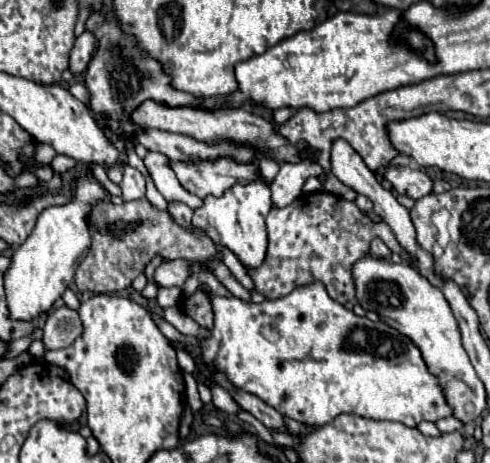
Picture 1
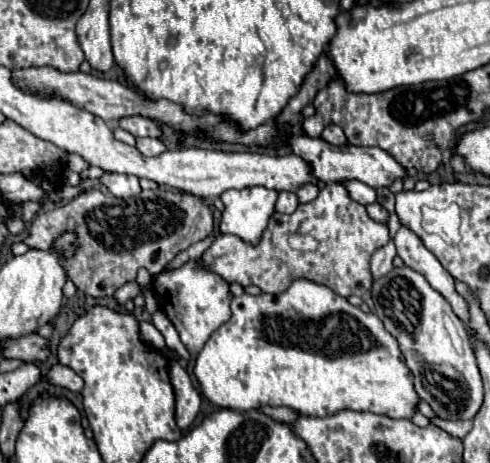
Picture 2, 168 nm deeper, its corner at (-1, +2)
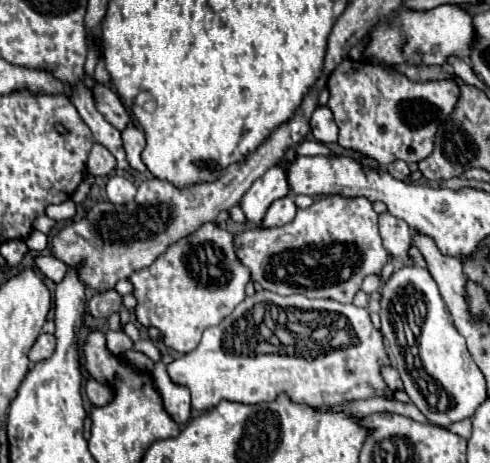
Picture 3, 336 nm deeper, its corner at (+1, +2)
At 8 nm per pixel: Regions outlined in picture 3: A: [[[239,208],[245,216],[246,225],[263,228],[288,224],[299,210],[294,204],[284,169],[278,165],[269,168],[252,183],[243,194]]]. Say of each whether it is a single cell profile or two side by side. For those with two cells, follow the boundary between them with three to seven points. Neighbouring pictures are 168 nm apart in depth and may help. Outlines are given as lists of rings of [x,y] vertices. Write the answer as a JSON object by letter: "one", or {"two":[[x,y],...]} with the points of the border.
{"A":{"two":[[290,195],[284,195],[276,199],[267,208],[259,224]]}}

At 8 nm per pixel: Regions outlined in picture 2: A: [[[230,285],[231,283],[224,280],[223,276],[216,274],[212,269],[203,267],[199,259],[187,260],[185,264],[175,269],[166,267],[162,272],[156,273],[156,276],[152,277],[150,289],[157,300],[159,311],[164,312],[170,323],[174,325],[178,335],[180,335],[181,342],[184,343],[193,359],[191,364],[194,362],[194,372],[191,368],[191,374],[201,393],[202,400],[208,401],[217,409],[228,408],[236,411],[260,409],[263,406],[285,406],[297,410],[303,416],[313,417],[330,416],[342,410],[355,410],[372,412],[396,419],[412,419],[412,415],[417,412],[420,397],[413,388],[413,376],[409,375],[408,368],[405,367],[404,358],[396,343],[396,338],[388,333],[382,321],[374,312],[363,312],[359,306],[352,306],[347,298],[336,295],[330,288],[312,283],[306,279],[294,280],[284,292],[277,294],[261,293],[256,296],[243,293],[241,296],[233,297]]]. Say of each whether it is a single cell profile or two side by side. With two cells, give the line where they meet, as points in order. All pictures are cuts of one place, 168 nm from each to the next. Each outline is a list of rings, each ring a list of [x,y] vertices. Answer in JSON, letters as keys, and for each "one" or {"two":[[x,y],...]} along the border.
{"A":{"two":[[233,297],[230,300],[229,318],[207,338],[194,358]]}}

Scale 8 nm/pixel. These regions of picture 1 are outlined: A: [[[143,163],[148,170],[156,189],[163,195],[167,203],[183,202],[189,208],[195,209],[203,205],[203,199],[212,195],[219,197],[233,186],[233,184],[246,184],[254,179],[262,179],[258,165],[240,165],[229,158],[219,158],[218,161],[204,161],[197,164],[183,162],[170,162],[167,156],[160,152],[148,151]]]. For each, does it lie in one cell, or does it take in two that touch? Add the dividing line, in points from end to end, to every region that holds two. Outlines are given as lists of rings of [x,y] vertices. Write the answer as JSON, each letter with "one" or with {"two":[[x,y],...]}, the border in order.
{"A":{"two":[[170,162],[168,165],[173,170],[178,181],[202,199]]}}

